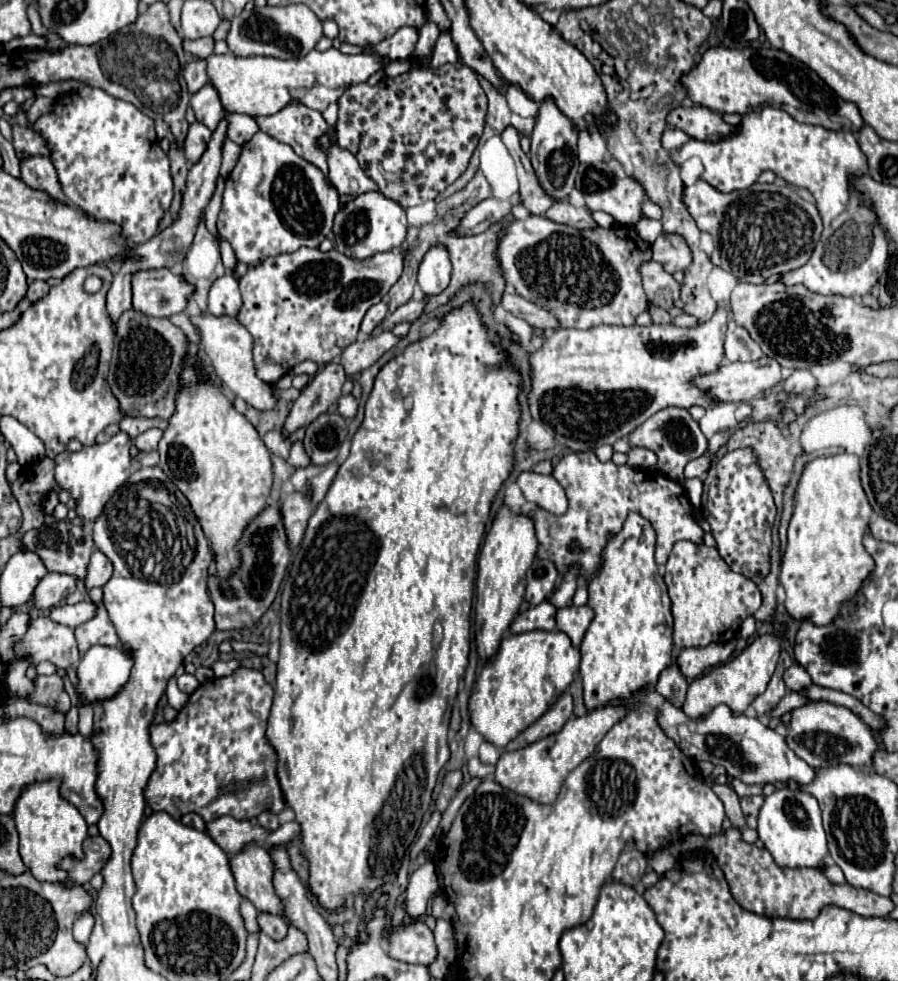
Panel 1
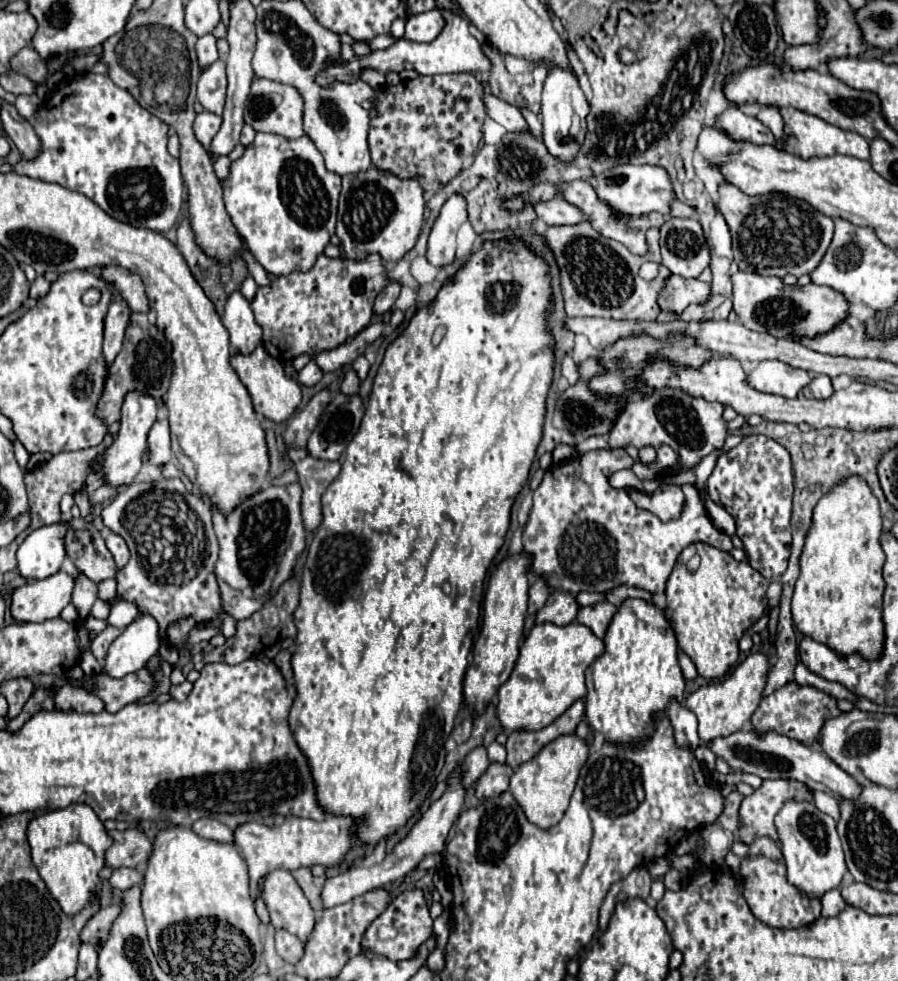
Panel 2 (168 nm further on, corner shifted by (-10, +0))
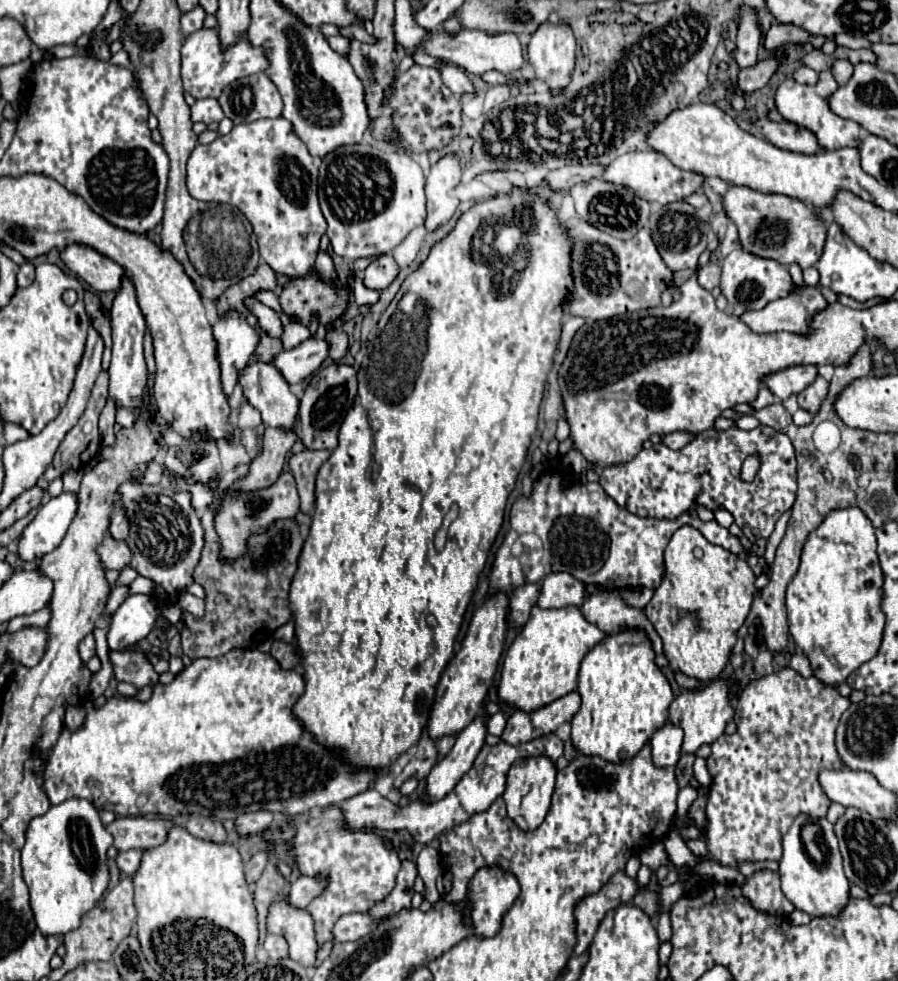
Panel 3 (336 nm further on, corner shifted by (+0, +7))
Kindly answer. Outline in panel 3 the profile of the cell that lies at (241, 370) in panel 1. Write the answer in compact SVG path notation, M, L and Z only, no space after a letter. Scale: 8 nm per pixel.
M250 362L244 370L240 370L240 378L238 378L246 400L262 414L262 422L266 426L274 426L274 428L294 428L296 424L296 414L298 414L298 398L290 392L288 382L284 380L284 376L266 362Z

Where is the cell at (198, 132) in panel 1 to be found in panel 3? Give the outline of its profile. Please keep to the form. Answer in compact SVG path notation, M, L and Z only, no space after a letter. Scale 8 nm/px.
M214 98L196 100L190 110L192 110L192 122L210 124L210 122L220 122L224 118L224 112L222 112L218 100L214 100Z

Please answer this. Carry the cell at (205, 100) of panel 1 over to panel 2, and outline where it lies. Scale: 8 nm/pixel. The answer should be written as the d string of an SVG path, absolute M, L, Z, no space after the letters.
M220 59L200 71L196 97L206 111L222 115L226 101L226 71Z

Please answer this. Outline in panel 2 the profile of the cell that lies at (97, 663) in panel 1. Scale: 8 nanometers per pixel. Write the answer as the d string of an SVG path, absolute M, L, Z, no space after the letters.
M138 615L110 645L104 659L104 673L124 677L142 669L146 661L158 653L160 643L158 621L152 615Z

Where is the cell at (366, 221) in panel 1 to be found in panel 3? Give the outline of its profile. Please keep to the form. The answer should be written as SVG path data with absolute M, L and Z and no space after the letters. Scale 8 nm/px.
M352 144L328 154L322 160L318 174L318 198L322 214L328 222L326 234L330 238L334 254L348 260L358 260L388 254L392 248L396 248L410 230L422 226L426 220L424 180L426 178L422 168L408 154L402 152L380 150L370 144Z

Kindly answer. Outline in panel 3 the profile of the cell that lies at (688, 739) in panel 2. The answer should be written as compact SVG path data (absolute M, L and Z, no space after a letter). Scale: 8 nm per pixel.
M666 722L662 728L658 728L650 740L652 744L652 760L656 766L674 766L682 756L682 736L684 732L680 726L672 726Z

